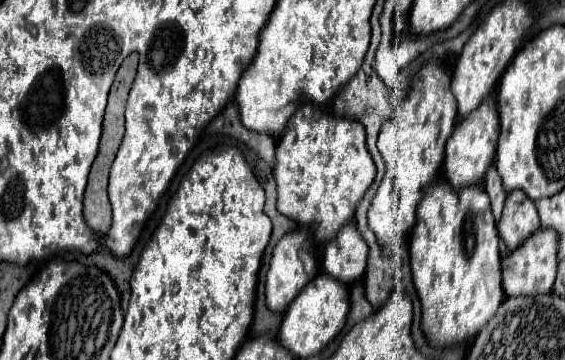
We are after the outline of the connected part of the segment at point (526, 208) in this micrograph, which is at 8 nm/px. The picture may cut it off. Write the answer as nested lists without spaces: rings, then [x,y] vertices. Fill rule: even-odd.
[[[514,190],[506,196],[504,212],[498,222],[498,234],[506,242],[510,250],[518,248],[534,230],[540,228],[538,212],[534,202],[522,194],[522,190]]]

